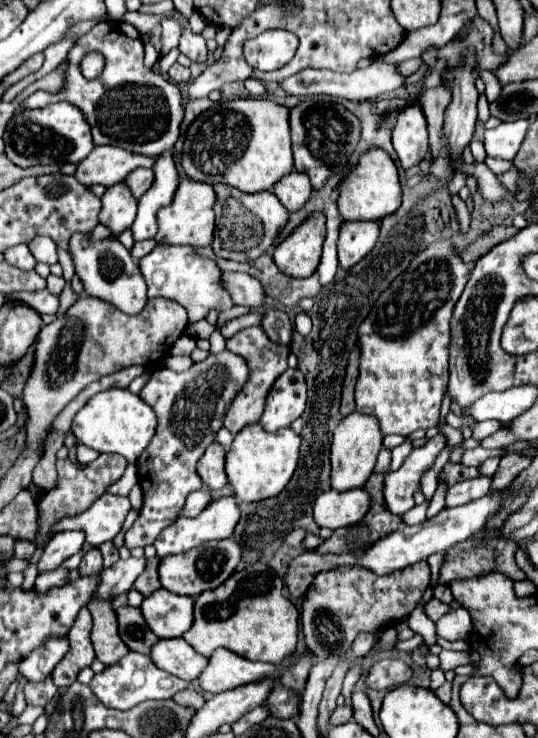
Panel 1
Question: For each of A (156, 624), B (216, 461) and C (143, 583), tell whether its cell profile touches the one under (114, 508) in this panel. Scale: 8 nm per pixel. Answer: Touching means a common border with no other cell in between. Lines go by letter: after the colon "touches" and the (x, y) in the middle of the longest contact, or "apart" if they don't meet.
A: apart
B: apart
C: apart

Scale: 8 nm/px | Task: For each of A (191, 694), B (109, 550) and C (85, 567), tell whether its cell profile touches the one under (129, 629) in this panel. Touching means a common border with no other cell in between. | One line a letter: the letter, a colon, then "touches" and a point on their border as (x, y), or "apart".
A: apart
B: apart
C: apart

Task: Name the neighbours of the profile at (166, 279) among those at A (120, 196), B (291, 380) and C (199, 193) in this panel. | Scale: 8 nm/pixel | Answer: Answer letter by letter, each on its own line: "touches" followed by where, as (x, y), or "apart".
A: apart
B: apart
C: touches (177, 245)

